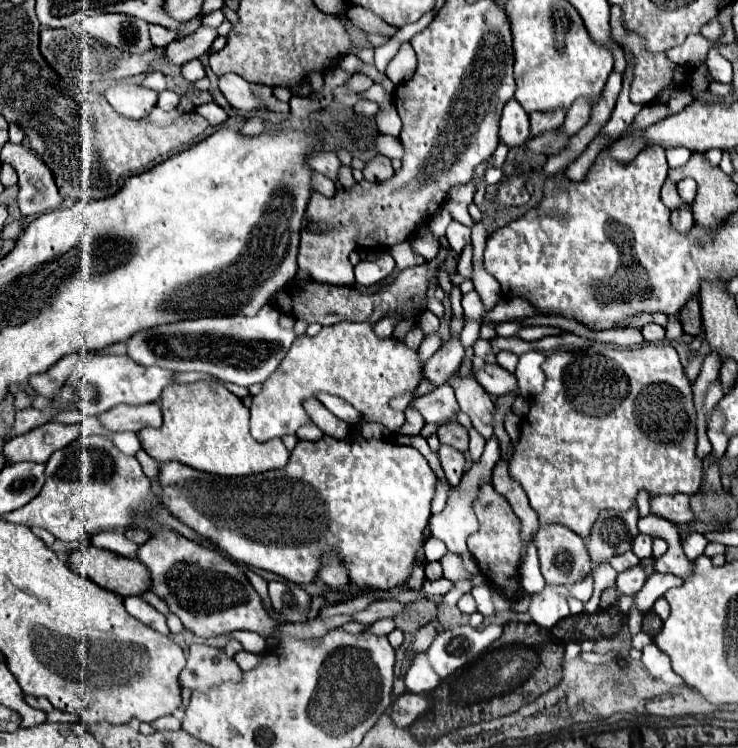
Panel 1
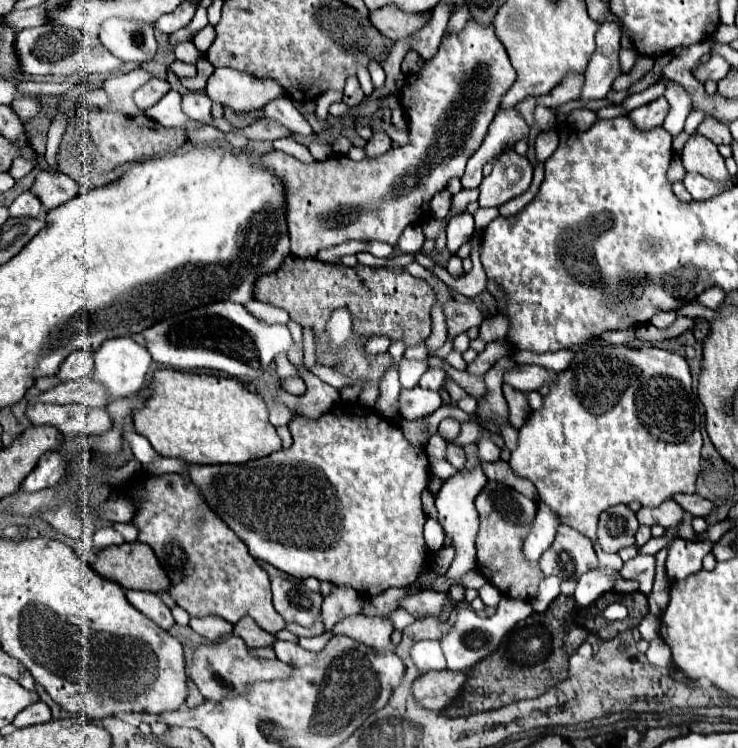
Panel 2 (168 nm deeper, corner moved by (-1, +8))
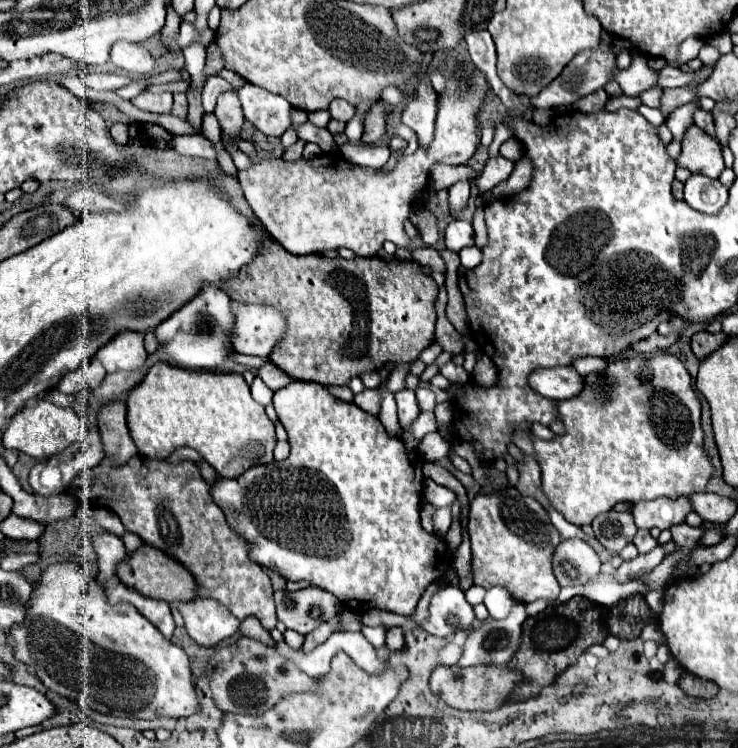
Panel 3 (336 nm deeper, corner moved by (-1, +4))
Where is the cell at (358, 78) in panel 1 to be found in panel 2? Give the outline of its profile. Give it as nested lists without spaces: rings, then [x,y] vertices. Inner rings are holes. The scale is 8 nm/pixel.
[[[348,78],[346,80],[346,88],[344,88],[344,98],[342,102],[348,106],[358,106],[364,100],[364,92],[360,88],[358,78]]]

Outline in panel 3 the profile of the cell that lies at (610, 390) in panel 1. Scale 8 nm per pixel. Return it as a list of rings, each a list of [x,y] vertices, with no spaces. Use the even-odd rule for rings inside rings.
[[[656,354],[652,358],[612,358],[606,372],[588,374],[578,396],[558,402],[558,414],[566,432],[552,440],[530,434],[534,456],[542,470],[542,490],[550,504],[572,524],[588,526],[592,520],[612,510],[618,502],[642,502],[658,498],[690,496],[704,492],[714,472],[702,448],[700,400],[692,390],[692,378],[684,364],[672,354]]]

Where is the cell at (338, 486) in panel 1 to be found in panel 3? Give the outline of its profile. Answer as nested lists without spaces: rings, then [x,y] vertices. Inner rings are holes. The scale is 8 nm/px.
[[[296,380],[290,386],[274,392],[274,408],[276,408],[278,420],[284,424],[284,428],[288,432],[290,456],[286,460],[282,460],[282,462],[270,462],[270,464],[254,466],[254,468],[246,470],[242,474],[242,490],[240,490],[240,478],[218,478],[212,484],[214,502],[224,510],[226,520],[232,526],[232,530],[236,530],[238,536],[244,538],[244,542],[250,546],[250,560],[254,560],[256,564],[260,564],[264,568],[270,568],[270,570],[278,572],[284,580],[290,580],[290,582],[306,580],[312,586],[324,588],[324,590],[332,592],[340,602],[344,602],[344,604],[352,602],[352,608],[358,608],[362,612],[372,610],[372,608],[380,608],[380,610],[390,610],[390,612],[396,612],[396,614],[412,616],[412,612],[414,612],[420,596],[428,588],[428,584],[440,582],[444,578],[444,574],[446,574],[446,568],[450,570],[452,554],[448,550],[448,564],[446,564],[438,536],[428,534],[420,526],[420,502],[422,502],[424,474],[410,462],[404,442],[400,438],[388,434],[384,430],[382,422],[376,416],[360,410],[356,404],[332,398],[322,384]]]

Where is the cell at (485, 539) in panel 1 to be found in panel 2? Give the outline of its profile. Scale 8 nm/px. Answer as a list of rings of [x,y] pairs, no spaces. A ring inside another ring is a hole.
[[[488,482],[476,496],[476,510],[480,516],[480,530],[476,536],[476,568],[506,596],[526,602],[538,596],[538,586],[544,580],[542,570],[536,564],[530,564],[522,552],[522,544],[530,532],[536,508],[538,506],[534,504],[534,500],[518,494],[514,488],[508,490],[508,486],[502,482]]]

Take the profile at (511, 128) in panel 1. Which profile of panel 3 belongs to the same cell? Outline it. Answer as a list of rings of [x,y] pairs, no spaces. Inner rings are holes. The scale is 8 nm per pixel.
[[[462,180],[448,188],[448,200],[450,200],[450,212],[458,212],[466,206],[470,196],[470,180]]]

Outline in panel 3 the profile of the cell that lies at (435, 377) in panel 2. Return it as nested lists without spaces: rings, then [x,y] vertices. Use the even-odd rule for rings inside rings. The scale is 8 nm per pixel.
[[[432,388],[416,390],[416,398],[420,404],[420,410],[434,410],[436,408],[436,394],[432,392]]]

